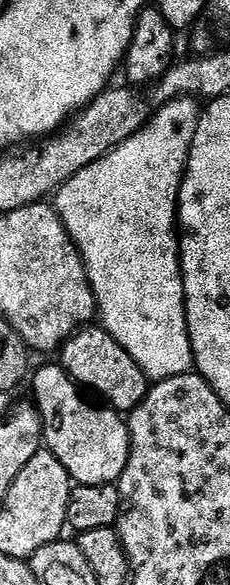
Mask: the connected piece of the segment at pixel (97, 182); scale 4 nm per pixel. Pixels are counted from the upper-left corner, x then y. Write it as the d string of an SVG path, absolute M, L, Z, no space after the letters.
M182 97L173 99L167 105L163 105L158 111L153 112L152 119L145 124L141 130L134 133L123 145L119 145L109 155L99 157L91 165L79 169L75 177L71 177L58 187L55 192L55 206L71 241L77 246L77 252L83 257L85 262L85 276L89 278L89 284L93 290L93 296L97 302L97 315L99 316L100 326L104 327L127 353L131 353L135 365L143 369L143 373L150 381L160 381L179 377L180 375L190 374L194 370L193 350L189 340L189 330L187 329L187 317L185 316L185 290L181 280L181 253L179 250L179 224L177 222L177 199L181 195L181 182L185 179L185 162L189 160L189 150L195 137L197 121L201 118L202 108L198 100L193 97Z

